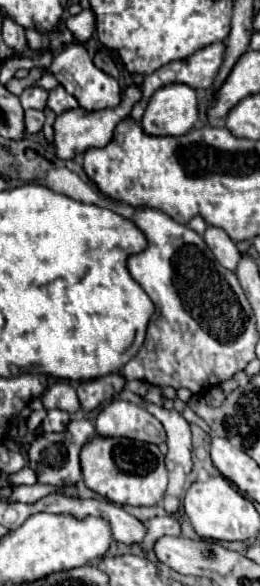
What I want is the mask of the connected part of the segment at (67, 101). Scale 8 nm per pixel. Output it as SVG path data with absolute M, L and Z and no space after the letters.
M57 86L53 90L49 90L49 100L47 100L47 106L55 112L55 114L61 114L65 110L71 110L71 108L77 108L77 100L65 92L63 86Z

